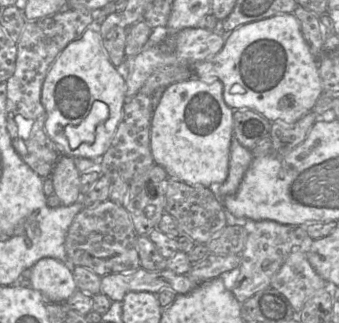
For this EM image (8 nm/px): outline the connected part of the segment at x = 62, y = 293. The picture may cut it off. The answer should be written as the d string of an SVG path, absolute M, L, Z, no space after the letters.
M51 257L41 258L31 267L30 287L40 293L45 303L65 303L77 290L71 265Z

